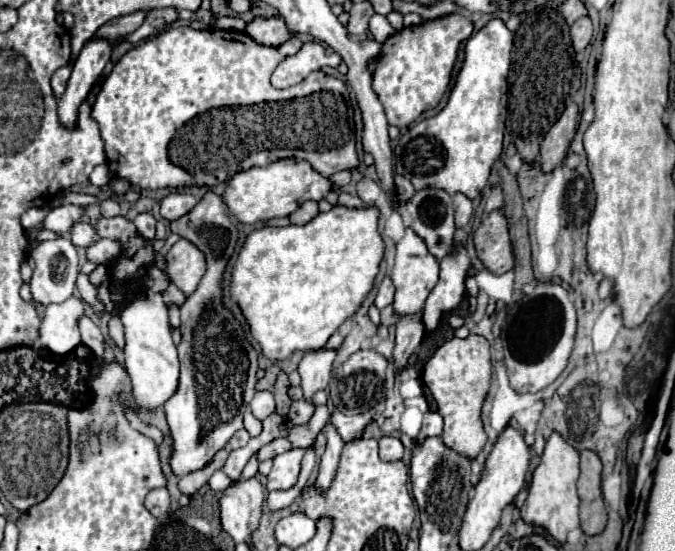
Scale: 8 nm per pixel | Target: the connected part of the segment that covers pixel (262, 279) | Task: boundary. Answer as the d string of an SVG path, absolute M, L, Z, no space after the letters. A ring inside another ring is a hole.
M334 205L326 213L318 213L306 225L288 225L288 227L262 227L252 231L238 255L232 275L232 297L242 307L252 337L260 343L262 353L268 359L288 359L294 351L320 349L328 337L352 317L370 289L380 271L384 257L384 239L378 233L378 207L360 207L350 209Z

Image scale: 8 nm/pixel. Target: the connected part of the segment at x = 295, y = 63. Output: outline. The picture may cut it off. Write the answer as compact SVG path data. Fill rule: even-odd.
M308 41L296 55L286 57L272 73L272 85L278 89L292 87L308 77L312 71L322 67L336 67L340 63L340 55L332 53L330 57L324 53L324 47L318 41Z

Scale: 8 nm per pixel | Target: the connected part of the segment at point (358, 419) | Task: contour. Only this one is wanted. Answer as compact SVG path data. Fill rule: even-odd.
M368 409L366 413L352 415L352 417L336 411L336 413L332 413L330 421L338 429L344 443L354 443L354 441L358 441L362 437L364 429L372 423L372 417L374 417L374 409Z

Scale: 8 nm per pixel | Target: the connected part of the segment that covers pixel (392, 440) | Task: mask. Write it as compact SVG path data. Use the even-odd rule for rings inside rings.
M382 437L380 439L380 459L382 461L398 461L404 455L404 447L396 437Z

